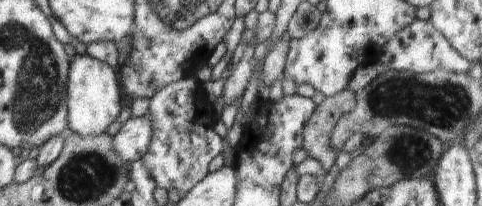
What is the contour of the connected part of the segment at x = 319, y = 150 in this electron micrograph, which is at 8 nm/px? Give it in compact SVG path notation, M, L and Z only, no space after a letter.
M348 86L315 107L313 116L306 122L302 139L302 147L308 156L315 158L324 172L329 172L336 160L336 154L330 147L329 139L332 128L344 114L353 110L356 96Z

